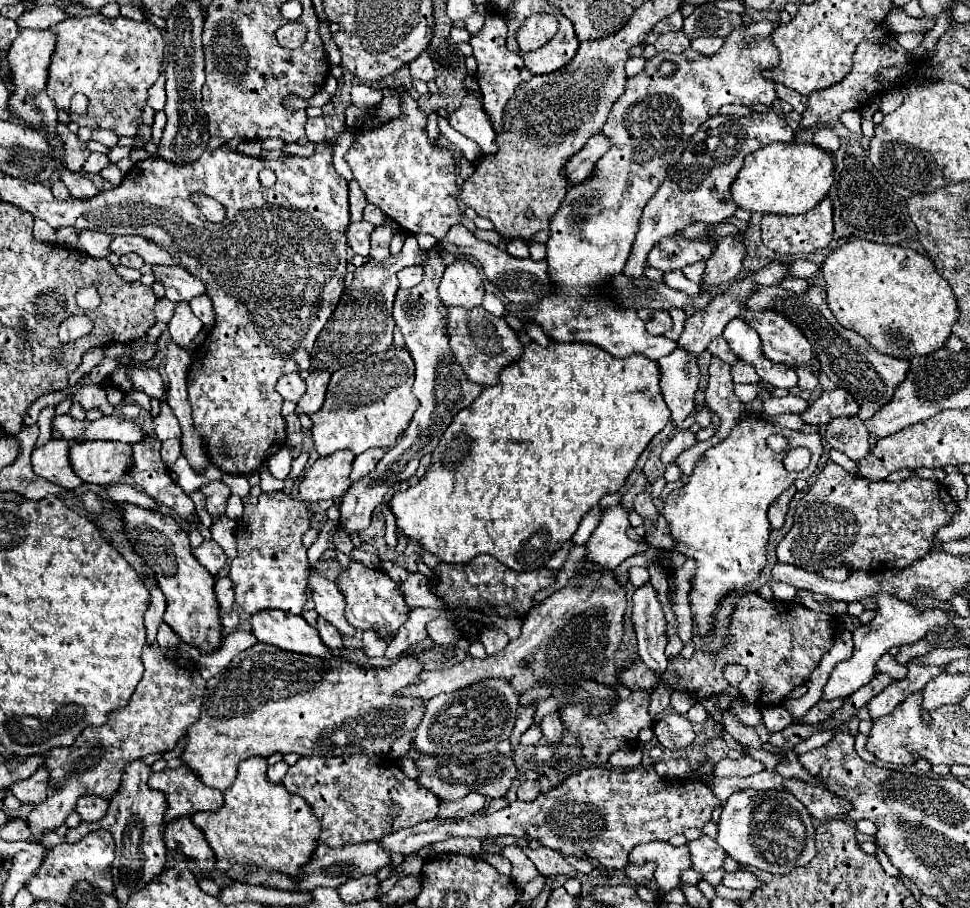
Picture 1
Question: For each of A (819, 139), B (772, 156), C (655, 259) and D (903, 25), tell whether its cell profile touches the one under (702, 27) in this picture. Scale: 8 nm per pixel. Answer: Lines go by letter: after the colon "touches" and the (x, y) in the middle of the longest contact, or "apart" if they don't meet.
A: apart
B: apart
C: apart
D: apart

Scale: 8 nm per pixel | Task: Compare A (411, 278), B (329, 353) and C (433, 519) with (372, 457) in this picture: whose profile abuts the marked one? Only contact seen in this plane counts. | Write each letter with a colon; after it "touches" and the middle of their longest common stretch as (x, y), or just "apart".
A: apart
B: apart
C: apart

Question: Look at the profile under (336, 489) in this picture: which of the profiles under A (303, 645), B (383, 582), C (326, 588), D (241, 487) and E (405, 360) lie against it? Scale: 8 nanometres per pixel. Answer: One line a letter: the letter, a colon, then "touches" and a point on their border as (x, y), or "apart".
A: apart
B: apart
C: apart
D: apart
E: touches (340, 450)

